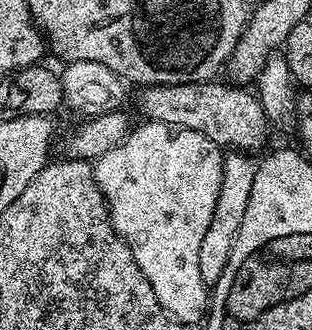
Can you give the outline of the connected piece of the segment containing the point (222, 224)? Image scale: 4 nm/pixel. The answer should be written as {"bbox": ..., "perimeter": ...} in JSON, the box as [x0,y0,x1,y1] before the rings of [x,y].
{"bbox":[199,151,258,287],"perimeter":[[[229,151],[224,154],[223,183],[219,183],[219,199],[215,199],[215,215],[211,215],[207,235],[203,235],[203,244],[199,246],[199,275],[203,275],[205,285],[210,287],[216,285],[219,275],[223,275],[223,267],[227,267],[227,259],[231,259],[239,227],[243,227],[243,214],[247,211],[247,202],[251,199],[251,187],[255,184],[258,164],[256,156],[246,155],[241,151]]]}

